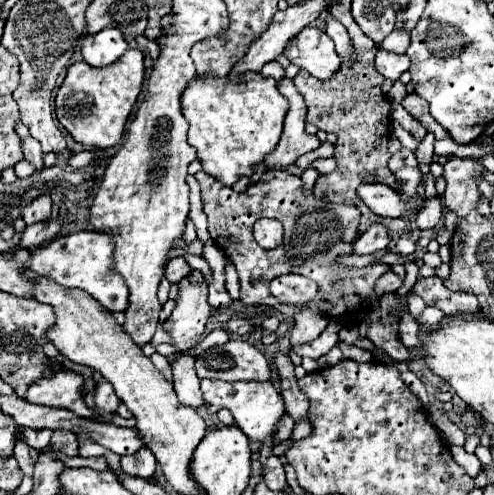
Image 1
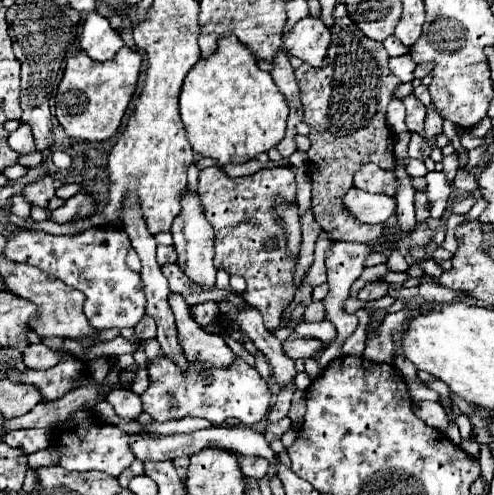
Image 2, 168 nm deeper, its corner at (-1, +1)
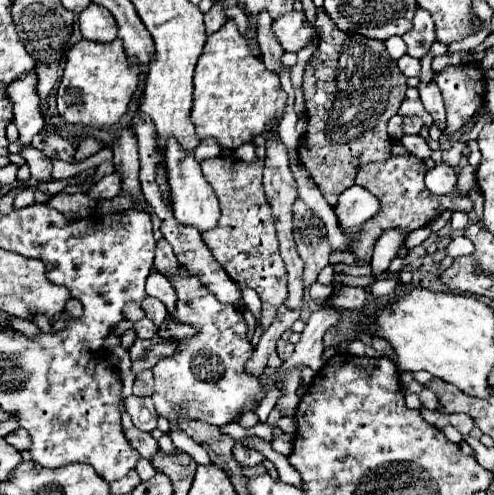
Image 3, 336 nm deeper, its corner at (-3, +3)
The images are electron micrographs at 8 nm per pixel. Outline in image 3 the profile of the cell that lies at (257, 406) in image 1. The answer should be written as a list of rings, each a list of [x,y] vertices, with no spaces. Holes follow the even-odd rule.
[[[179,266],[179,272],[175,276],[171,276],[169,282],[177,292],[175,322],[195,326],[197,334],[191,336],[191,338],[179,340],[177,352],[169,358],[159,360],[153,366],[155,394],[151,398],[155,402],[157,414],[163,416],[163,418],[169,418],[169,420],[177,420],[179,416],[175,412],[175,406],[181,406],[181,414],[185,414],[187,418],[203,420],[203,422],[209,422],[209,424],[215,424],[215,426],[225,426],[227,422],[231,422],[233,418],[243,414],[243,410],[253,410],[257,406],[257,400],[263,396],[263,388],[259,384],[259,378],[245,372],[245,362],[253,354],[251,344],[247,340],[247,324],[243,320],[243,314],[235,306],[227,306],[227,304],[219,302],[199,282],[199,278],[195,278],[193,274],[187,274],[187,270],[183,266]]]

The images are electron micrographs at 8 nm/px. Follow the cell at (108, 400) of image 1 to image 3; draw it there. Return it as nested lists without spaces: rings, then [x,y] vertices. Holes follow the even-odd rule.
[[[129,396],[125,398],[125,408],[129,416],[133,418],[133,424],[143,430],[143,432],[153,432],[157,428],[157,412],[151,402],[151,398],[141,398],[141,396]]]

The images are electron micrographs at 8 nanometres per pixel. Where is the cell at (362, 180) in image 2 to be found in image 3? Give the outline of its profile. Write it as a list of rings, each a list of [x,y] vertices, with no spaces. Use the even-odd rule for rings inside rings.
[[[391,156],[385,162],[369,162],[357,168],[355,184],[363,186],[373,196],[377,196],[381,204],[381,210],[369,222],[365,222],[363,228],[351,238],[351,252],[355,254],[355,260],[359,266],[371,262],[371,250],[375,242],[379,240],[379,234],[383,234],[383,230],[397,228],[409,234],[411,230],[427,226],[431,220],[435,220],[445,210],[461,210],[461,212],[473,210],[471,198],[459,192],[457,188],[447,196],[431,194],[423,182],[423,176],[425,176],[425,162],[415,156]]]

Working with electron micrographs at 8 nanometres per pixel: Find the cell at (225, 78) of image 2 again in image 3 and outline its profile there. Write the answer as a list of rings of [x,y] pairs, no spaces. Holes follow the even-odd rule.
[[[229,18],[219,32],[207,38],[203,54],[195,68],[195,94],[193,94],[191,120],[197,136],[203,140],[213,136],[221,148],[237,150],[241,144],[251,142],[263,134],[277,112],[285,108],[287,94],[281,90],[279,76],[271,74],[263,62],[253,56],[245,36]]]

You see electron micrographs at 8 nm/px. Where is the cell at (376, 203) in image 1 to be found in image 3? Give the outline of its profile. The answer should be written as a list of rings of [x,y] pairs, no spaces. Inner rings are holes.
[[[351,186],[339,196],[333,210],[341,228],[359,230],[367,220],[373,218],[375,212],[379,212],[379,202],[365,188]]]

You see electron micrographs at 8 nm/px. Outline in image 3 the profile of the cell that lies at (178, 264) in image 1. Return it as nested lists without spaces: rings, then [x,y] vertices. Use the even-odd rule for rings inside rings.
[[[159,240],[157,242],[157,252],[155,252],[155,268],[161,272],[161,274],[167,274],[167,276],[173,276],[177,274],[177,258],[171,250],[171,244],[167,240]]]

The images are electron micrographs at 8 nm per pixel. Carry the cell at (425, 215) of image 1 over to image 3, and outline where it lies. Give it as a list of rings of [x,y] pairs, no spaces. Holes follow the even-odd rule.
[[[437,164],[427,170],[425,184],[433,194],[449,194],[457,184],[457,174],[449,164]]]

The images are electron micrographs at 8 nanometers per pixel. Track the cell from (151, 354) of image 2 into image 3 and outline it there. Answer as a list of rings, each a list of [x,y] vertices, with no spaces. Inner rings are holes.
[[[143,318],[143,320],[135,322],[135,328],[137,328],[139,338],[153,338],[157,334],[157,328],[149,318]]]

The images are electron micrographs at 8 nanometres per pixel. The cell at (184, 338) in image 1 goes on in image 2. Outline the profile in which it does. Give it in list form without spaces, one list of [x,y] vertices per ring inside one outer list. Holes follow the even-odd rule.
[[[189,190],[181,198],[181,214],[177,220],[173,220],[173,246],[177,252],[177,266],[197,284],[199,288],[211,290],[215,286],[215,264],[213,264],[213,228],[203,216],[203,206],[197,198],[197,194],[191,194]]]

